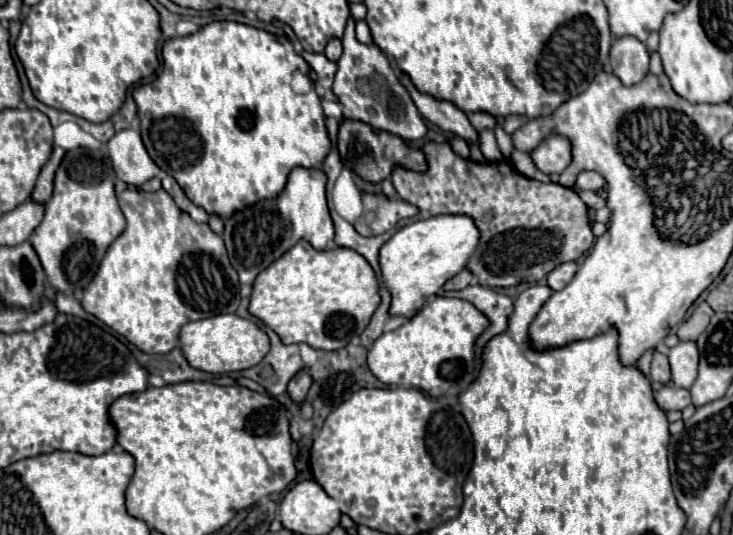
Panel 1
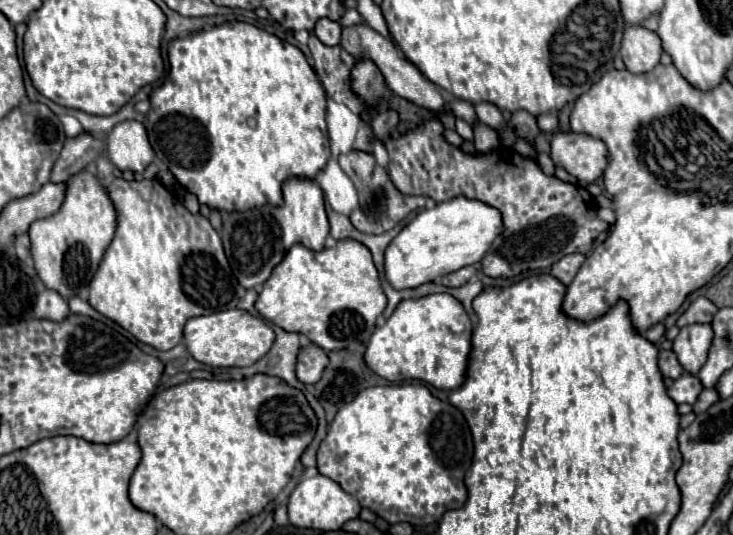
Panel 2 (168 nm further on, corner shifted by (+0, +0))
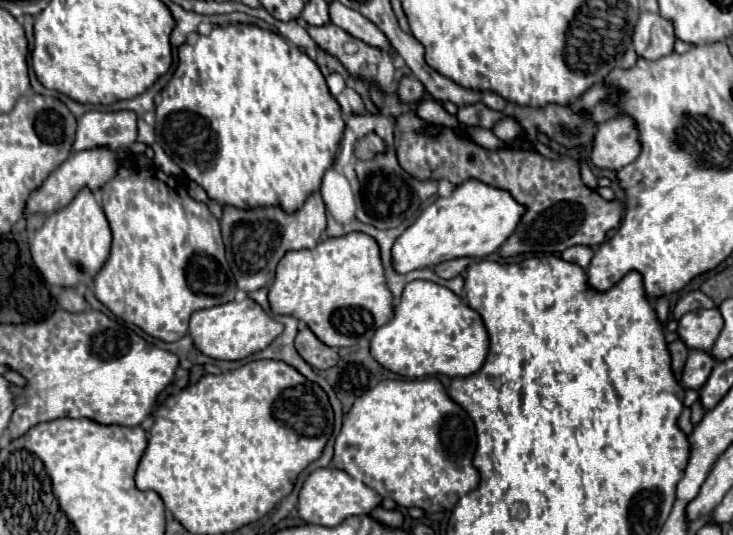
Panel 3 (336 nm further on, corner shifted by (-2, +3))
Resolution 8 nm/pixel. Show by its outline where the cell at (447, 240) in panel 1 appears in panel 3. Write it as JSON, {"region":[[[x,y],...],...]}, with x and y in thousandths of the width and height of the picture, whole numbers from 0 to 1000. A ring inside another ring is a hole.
{"region":[[[652,335],[633,338],[614,368],[598,368],[573,406],[540,447],[535,480],[543,510],[598,495],[619,480],[663,480],[701,436],[718,387],[701,376],[696,357],[663,346]]]}

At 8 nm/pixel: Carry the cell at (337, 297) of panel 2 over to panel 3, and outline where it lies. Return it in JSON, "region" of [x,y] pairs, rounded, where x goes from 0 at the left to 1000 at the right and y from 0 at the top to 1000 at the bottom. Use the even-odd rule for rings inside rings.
{"region":[[[475,436],[467,443],[453,443],[434,454],[428,465],[396,469],[385,480],[377,499],[377,518],[366,548],[368,578],[379,589],[398,589],[417,600],[417,607],[431,622],[431,630],[450,649],[480,649],[494,630],[508,634],[510,619],[532,600],[538,589],[535,548],[527,533],[524,499],[518,484],[516,454],[499,436]]]}

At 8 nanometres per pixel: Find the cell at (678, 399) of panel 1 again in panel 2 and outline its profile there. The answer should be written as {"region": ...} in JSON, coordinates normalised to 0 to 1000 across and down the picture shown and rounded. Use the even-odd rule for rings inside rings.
{"region":[[[930,699],[925,710],[917,714],[917,721],[911,725],[911,740],[922,751],[922,755],[947,755],[952,736],[958,733],[958,718],[950,703],[941,699]]]}

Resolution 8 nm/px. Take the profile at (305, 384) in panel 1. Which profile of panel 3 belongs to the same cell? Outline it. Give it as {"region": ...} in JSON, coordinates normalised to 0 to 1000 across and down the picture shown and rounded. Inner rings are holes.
{"region":[[[420,611],[409,615],[404,626],[404,656],[428,686],[447,690],[461,679],[461,660],[442,645]]]}

